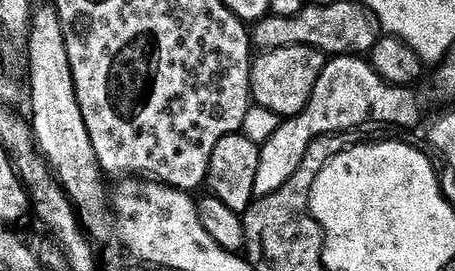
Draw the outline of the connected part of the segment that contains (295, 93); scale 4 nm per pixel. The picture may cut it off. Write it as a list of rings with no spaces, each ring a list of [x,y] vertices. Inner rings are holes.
[[[286,46],[261,51],[252,62],[252,104],[257,108],[270,110],[281,118],[299,117],[310,100],[314,82],[318,82],[318,74],[322,74],[325,63],[324,53],[306,46]]]

